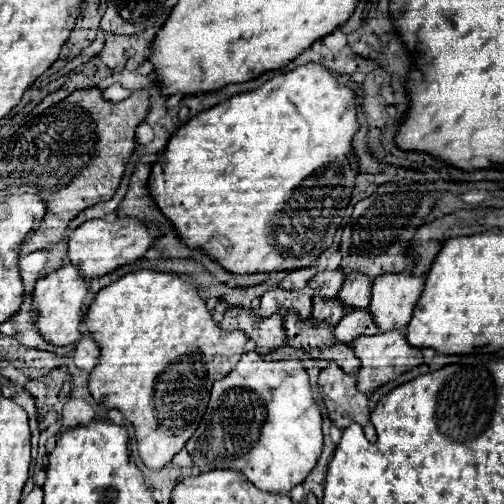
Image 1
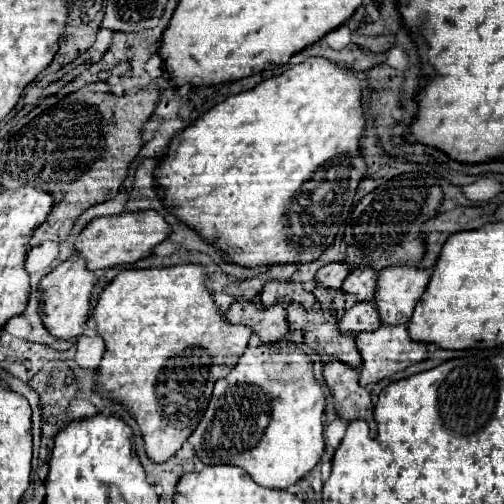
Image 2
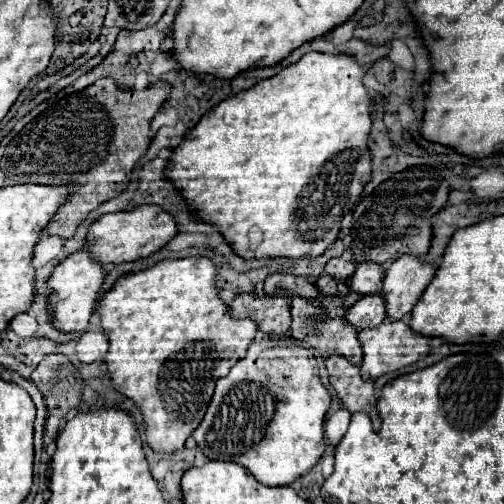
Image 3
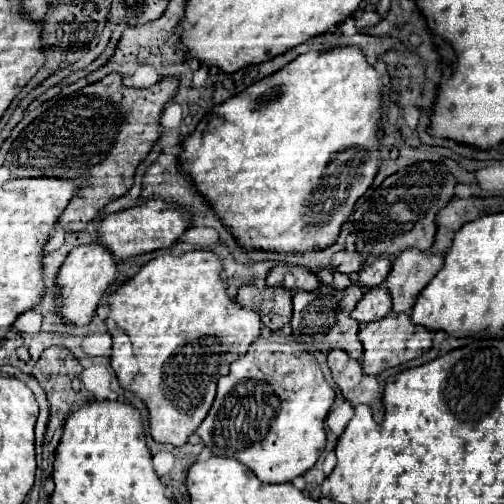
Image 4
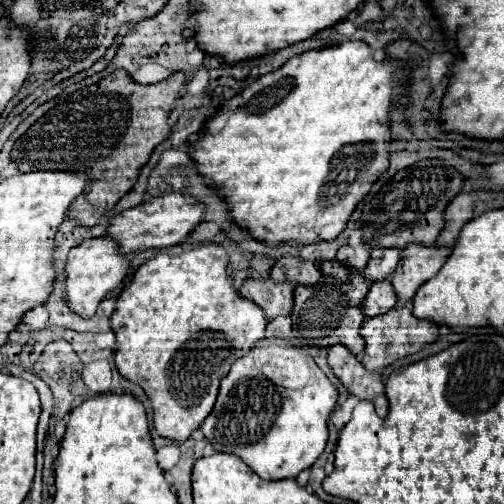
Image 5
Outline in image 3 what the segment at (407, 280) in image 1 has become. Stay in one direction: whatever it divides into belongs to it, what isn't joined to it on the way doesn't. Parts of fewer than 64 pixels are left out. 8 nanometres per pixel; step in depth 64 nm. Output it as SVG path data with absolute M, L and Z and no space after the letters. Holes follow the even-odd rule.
M400 256L392 264L388 264L380 290L380 296L384 296L386 316L390 320L406 320L422 292L434 278L434 272L434 264L428 264L414 256Z

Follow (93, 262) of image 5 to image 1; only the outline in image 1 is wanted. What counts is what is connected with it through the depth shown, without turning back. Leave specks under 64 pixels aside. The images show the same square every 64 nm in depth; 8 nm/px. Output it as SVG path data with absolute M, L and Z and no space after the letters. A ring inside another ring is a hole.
M66 264L48 276L40 278L34 284L32 294L32 312L34 312L34 324L36 330L54 346L70 346L80 338L80 324L82 324L82 300L88 294L88 284L84 278L80 278L78 268L74 264Z

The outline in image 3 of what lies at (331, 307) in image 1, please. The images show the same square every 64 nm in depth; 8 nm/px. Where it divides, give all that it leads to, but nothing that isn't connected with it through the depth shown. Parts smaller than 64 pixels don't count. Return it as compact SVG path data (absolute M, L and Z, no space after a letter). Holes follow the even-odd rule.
M318 276L316 278L316 288L326 296L346 296L348 290L350 290L346 282L334 280L330 276Z

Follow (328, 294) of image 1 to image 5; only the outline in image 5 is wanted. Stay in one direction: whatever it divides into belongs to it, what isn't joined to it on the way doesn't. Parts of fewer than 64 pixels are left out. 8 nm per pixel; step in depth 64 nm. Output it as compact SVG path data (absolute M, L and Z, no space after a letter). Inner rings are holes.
M360 244L356 248L342 246L340 252L336 254L336 262L348 268L356 268L356 270L362 270L368 264L368 258L370 258L370 248L366 244Z

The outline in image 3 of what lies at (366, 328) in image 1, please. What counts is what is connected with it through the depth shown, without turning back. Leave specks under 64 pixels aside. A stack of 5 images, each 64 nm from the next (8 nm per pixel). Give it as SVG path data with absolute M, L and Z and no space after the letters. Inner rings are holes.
M378 294L362 296L362 298L346 312L348 324L352 324L352 326L358 328L358 330L376 328L384 318L386 318L386 310L384 310L382 296L378 296Z

